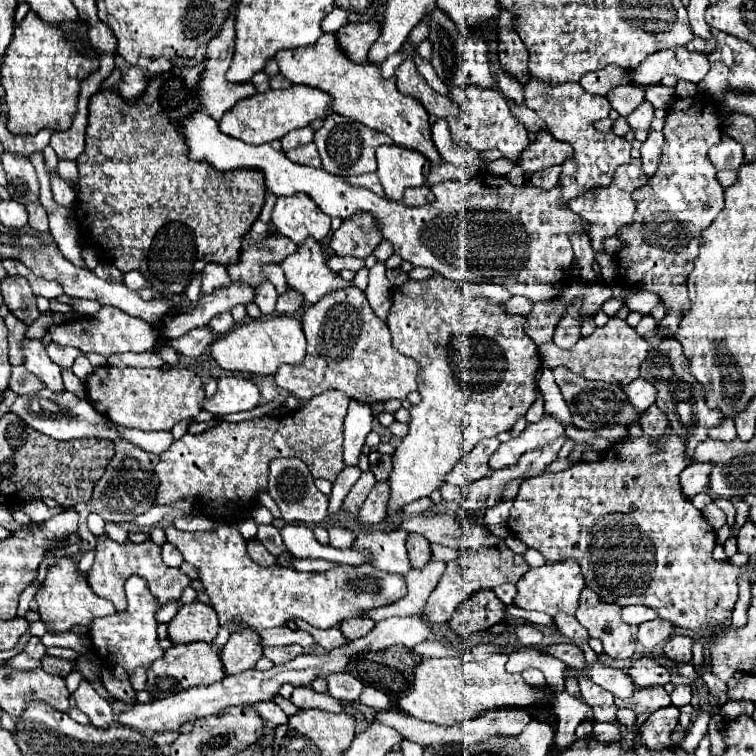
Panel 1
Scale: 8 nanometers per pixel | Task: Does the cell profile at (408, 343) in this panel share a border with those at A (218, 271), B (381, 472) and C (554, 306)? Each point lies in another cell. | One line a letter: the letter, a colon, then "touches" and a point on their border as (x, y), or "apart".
A: apart
B: touches (392, 466)
C: touches (529, 334)

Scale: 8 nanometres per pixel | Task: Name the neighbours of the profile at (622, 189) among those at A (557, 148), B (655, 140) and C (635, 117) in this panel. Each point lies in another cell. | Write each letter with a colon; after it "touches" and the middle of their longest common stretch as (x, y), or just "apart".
A: apart
B: touches (642, 168)
C: apart

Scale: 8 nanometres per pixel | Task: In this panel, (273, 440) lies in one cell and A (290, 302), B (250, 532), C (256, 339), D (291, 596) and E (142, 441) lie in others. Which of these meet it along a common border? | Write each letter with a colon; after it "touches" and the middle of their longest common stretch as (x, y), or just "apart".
A: apart
B: touches (241, 517)
C: apart
D: touches (227, 522)
E: touches (168, 448)

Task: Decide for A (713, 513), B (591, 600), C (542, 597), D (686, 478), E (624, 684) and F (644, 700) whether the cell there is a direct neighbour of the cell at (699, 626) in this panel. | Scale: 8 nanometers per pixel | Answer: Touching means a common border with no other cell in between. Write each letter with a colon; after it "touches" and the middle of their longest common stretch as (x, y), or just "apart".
A: touches (707, 521)
B: touches (602, 598)
C: touches (578, 565)
D: touches (680, 484)
E: apart
F: apart

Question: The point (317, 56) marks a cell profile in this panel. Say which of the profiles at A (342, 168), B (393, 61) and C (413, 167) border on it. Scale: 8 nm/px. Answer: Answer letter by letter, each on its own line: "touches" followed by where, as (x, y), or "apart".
A: touches (364, 124)
B: touches (382, 74)
C: touches (415, 150)

